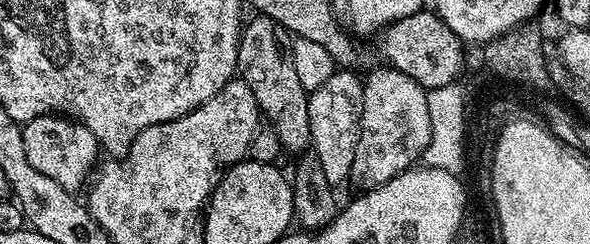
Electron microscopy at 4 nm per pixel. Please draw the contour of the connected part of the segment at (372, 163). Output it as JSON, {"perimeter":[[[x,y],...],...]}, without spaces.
{"perimeter":[[[381,65],[370,76],[365,76],[364,109],[362,119],[358,122],[358,140],[356,141],[356,157],[352,157],[352,169],[349,182],[355,183],[358,189],[369,189],[384,185],[401,171],[408,171],[421,160],[426,152],[428,141],[432,137],[432,121],[428,115],[427,88],[422,87],[412,77],[400,73],[389,65]]]}

